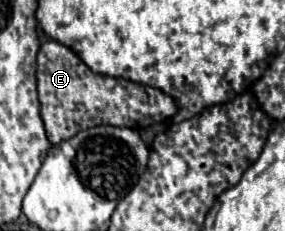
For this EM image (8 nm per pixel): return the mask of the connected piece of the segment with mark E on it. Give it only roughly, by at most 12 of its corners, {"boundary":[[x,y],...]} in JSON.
{"boundary":[[55,40],[39,48],[51,144],[97,124],[175,114],[161,90],[95,74]]}

